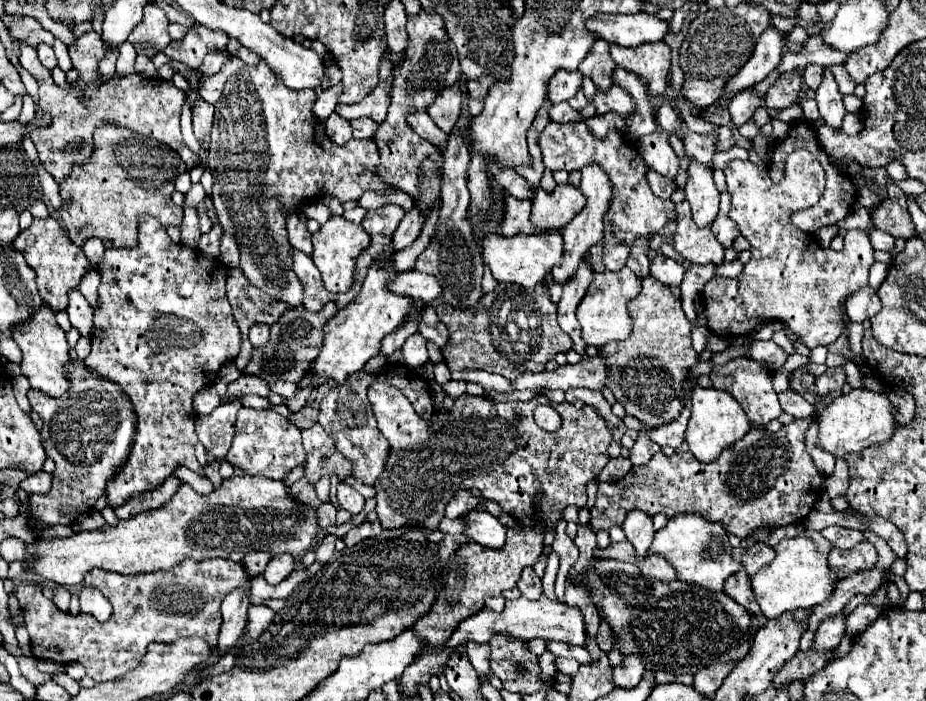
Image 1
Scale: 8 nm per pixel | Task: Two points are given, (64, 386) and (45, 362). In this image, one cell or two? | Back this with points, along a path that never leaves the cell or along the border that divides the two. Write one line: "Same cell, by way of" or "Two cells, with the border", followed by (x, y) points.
Same cell, by way of (53, 373)

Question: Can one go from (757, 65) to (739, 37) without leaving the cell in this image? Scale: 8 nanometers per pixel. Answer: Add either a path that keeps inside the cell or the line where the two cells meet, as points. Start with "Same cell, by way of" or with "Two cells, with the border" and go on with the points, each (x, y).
Two cells, with the border (721, 100), (722, 92), (725, 90), (730, 78), (738, 74), (746, 65), (750, 56), (754, 53), (758, 38), (771, 26)

